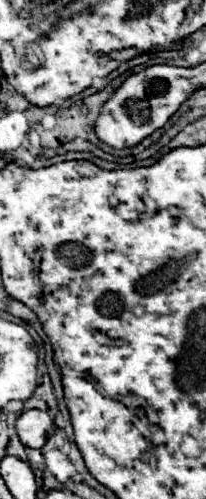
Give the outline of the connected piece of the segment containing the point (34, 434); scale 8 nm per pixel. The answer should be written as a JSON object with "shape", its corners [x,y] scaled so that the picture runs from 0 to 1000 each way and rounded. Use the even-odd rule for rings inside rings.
{"shape":[[[112,822],[83,842],[83,870],[92,882],[131,898],[199,898],[218,894],[228,878],[257,870],[267,850],[248,834],[209,822]]]}

